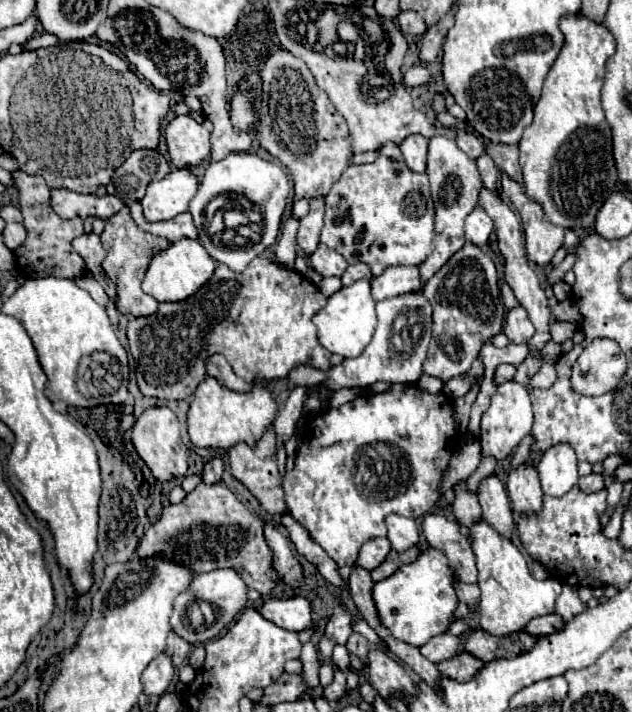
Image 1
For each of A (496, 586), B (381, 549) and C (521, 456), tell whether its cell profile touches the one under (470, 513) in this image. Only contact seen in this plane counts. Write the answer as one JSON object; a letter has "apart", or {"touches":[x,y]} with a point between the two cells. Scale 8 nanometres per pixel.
{"A":{"touches":[475,522]},"B":"apart","C":"apart"}

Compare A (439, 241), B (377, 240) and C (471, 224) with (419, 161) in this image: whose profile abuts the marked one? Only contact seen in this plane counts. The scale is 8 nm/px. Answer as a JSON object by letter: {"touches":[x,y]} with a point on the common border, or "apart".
{"A":{"touches":[427,155]},"B":{"touches":[406,162]},"C":"apart"}

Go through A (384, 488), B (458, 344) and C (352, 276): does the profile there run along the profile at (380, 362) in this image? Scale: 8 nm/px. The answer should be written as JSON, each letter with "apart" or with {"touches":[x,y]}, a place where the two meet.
{"A":{"touches":[403,382]},"B":{"touches":[431,329]},"C":"apart"}

